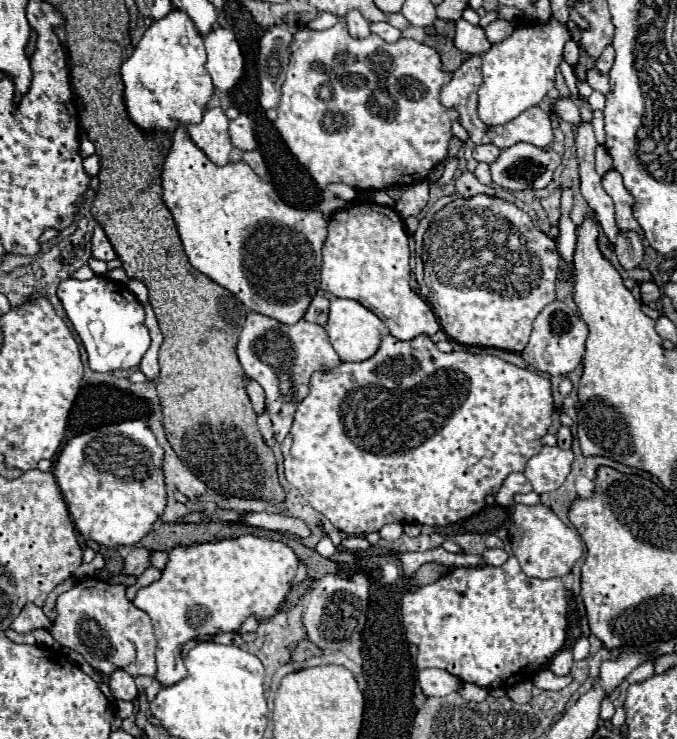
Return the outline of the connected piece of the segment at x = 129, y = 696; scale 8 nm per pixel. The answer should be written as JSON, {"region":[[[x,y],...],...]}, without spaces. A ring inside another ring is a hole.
{"region":[[[116,670],[110,676],[110,690],[116,700],[136,700],[136,696],[138,696],[134,678],[124,670]]]}

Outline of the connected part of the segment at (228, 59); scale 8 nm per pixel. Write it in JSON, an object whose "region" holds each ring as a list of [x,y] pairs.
{"region":[[[214,28],[208,36],[204,36],[206,44],[206,70],[212,76],[214,88],[220,92],[230,90],[244,72],[244,56],[240,44],[232,30]]]}

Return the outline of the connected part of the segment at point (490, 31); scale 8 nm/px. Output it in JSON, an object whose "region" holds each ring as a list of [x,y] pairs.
{"region":[[[492,22],[484,30],[486,30],[488,40],[492,44],[496,44],[496,42],[502,42],[504,38],[508,38],[508,34],[512,34],[514,26],[512,26],[512,22]]]}

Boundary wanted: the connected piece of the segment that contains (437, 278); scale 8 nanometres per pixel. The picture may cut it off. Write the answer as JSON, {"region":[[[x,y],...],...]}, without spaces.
{"region":[[[478,194],[472,198],[456,198],[434,214],[432,226],[424,234],[424,282],[428,286],[428,302],[432,304],[444,332],[466,346],[492,346],[510,352],[522,352],[532,322],[540,310],[556,300],[556,278],[560,256],[556,242],[540,232],[530,216],[516,204],[496,196]]]}

